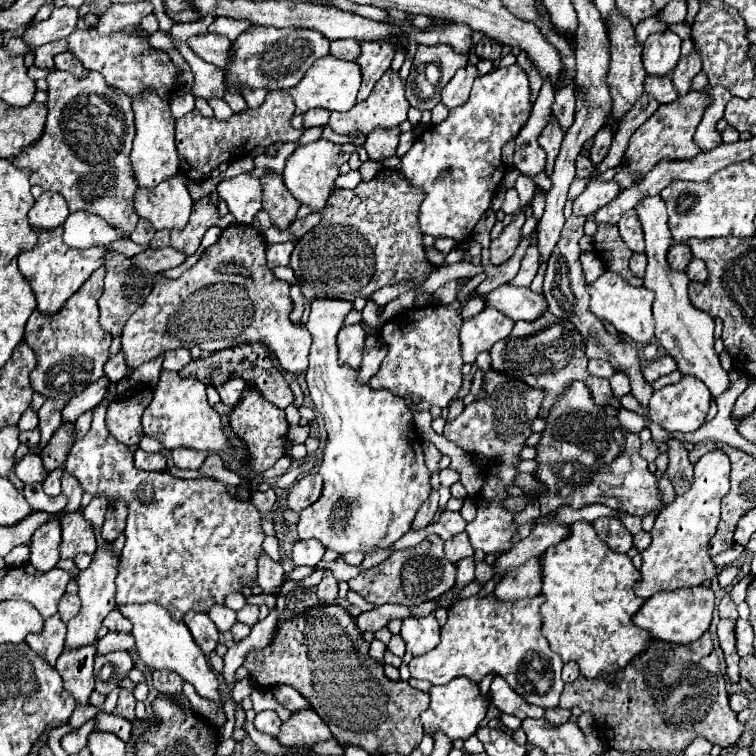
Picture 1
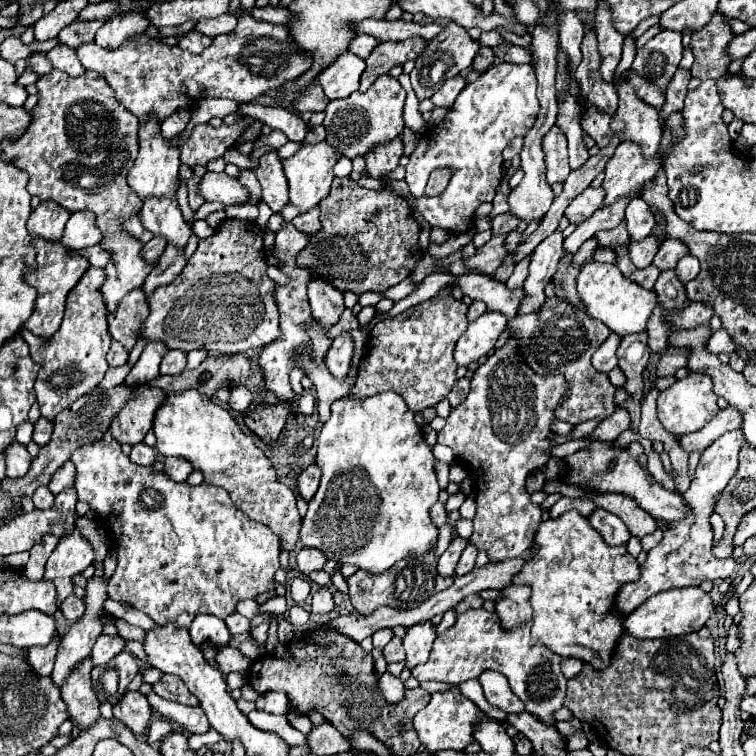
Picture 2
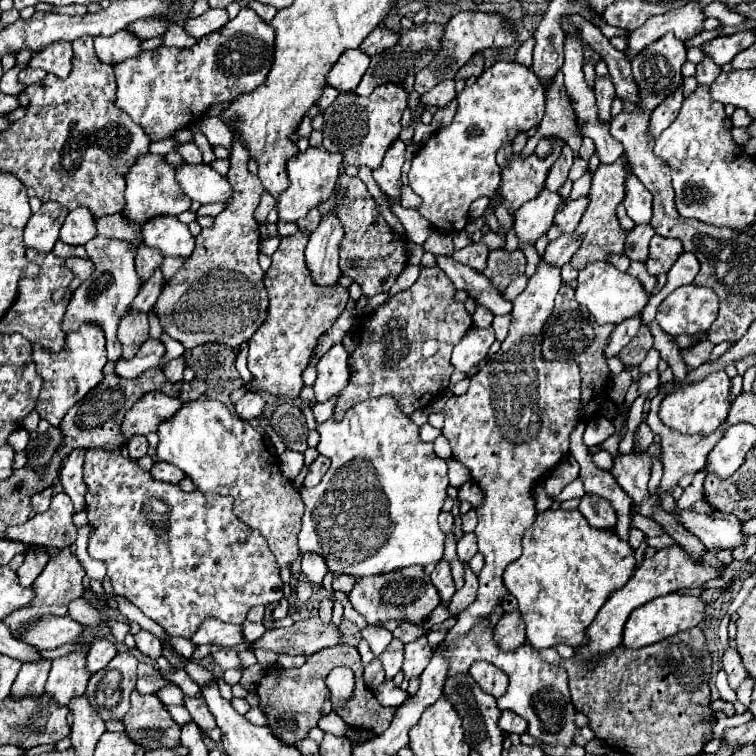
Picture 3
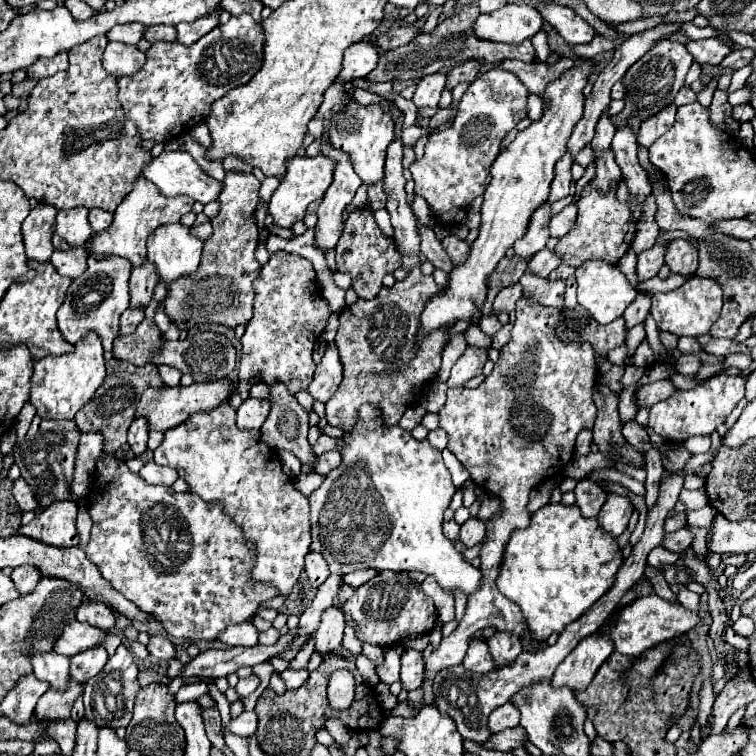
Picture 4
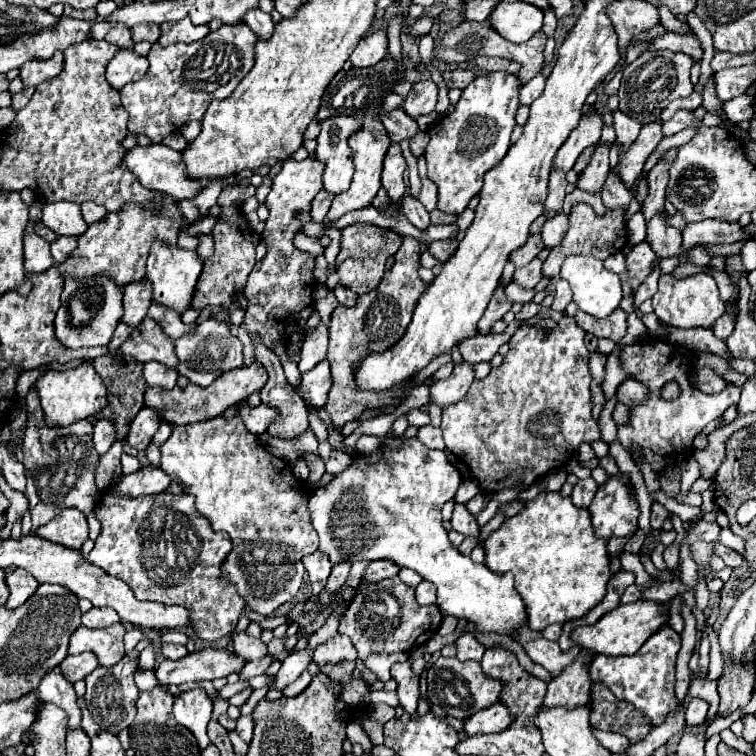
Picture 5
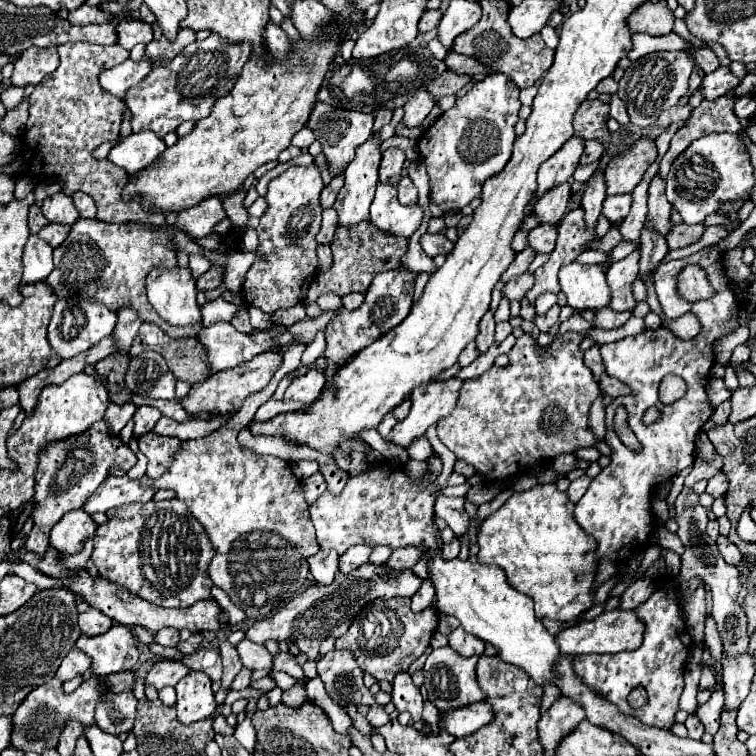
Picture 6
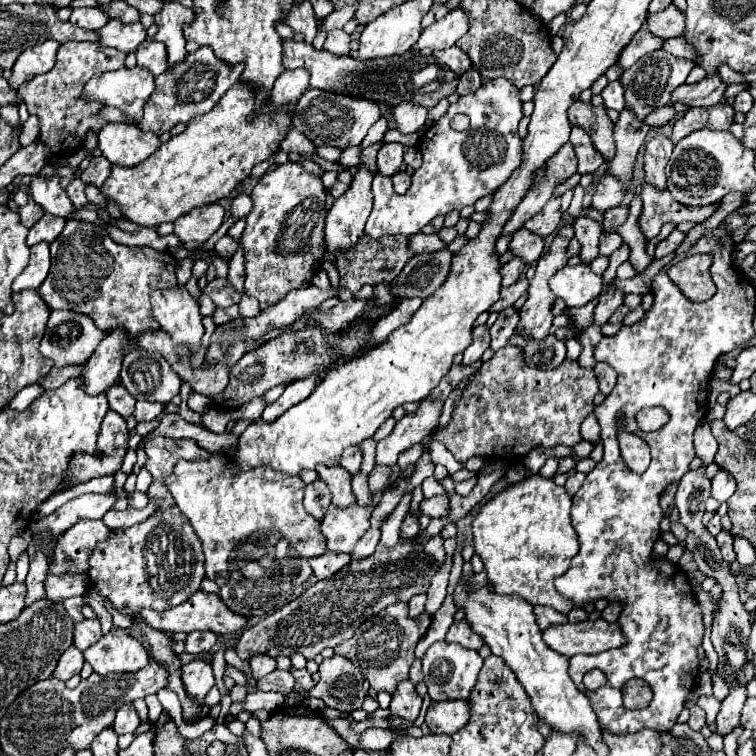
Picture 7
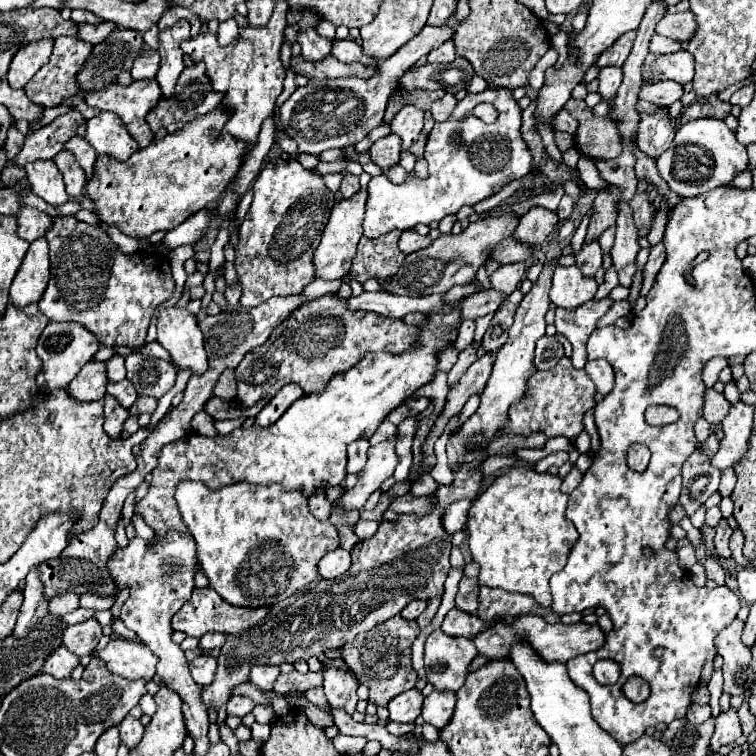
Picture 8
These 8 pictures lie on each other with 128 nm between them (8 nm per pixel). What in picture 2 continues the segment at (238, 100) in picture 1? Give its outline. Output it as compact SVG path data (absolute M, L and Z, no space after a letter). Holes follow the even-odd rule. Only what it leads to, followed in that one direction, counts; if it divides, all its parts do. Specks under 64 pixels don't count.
M246 104L246 106L240 106L238 112L250 114L250 118L258 118L260 122L264 122L274 130L282 130L288 136L288 140L300 142L306 136L306 122L300 118L298 112L290 112L278 106L268 108L262 104Z

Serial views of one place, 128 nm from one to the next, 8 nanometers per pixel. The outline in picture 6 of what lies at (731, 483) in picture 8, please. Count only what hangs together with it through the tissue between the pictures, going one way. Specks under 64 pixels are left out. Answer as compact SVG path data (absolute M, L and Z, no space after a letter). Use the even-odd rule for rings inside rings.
M718 472L716 476L712 476L712 478L708 480L706 492L712 494L714 498L724 498L726 492L728 492L728 478L726 478L722 472Z

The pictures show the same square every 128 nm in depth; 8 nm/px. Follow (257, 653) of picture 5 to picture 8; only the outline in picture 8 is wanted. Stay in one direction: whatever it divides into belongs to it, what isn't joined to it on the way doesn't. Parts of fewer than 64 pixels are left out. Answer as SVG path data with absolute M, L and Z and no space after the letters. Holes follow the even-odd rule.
M254 666L252 672L250 672L250 680L252 680L252 684L256 684L260 690L272 692L278 674L280 674L280 670L278 670L276 666Z

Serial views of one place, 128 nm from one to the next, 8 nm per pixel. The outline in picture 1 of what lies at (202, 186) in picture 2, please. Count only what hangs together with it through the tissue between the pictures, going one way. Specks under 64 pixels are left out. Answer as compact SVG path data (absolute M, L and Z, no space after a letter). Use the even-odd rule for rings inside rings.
M240 174L236 178L226 178L216 186L218 196L228 204L230 214L234 214L238 224L250 224L254 214L262 208L262 188L258 178Z

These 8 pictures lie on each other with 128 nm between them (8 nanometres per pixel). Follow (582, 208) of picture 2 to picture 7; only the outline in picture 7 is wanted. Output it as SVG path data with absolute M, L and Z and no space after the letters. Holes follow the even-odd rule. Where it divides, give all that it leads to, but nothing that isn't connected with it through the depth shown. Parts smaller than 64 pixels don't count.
M520 228L512 234L512 240L508 244L508 250L512 250L514 256L522 258L526 264L534 264L542 252L544 252L544 240L526 228Z

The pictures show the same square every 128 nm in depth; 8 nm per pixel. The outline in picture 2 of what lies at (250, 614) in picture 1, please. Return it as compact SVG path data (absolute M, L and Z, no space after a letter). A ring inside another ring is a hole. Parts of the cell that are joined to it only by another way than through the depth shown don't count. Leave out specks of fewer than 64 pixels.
M275 595L260 605L258 615L269 612L274 614L284 614L287 602L285 597Z

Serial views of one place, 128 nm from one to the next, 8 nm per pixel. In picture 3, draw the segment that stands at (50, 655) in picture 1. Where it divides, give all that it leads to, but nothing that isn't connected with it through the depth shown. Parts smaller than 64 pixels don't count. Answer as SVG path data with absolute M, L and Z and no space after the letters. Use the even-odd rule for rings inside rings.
M44 660L40 664L22 664L14 684L12 684L12 692L10 696L14 700L22 700L24 696L40 696L44 694L44 684L48 678L48 670L50 670L50 662Z

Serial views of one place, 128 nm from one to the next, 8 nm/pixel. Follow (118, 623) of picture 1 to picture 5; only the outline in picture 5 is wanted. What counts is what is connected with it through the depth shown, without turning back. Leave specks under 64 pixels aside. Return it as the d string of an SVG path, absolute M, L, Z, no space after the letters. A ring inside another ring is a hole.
M164 644L162 646L162 654L164 658L170 658L170 660L180 660L188 654L188 648L182 646L182 644Z

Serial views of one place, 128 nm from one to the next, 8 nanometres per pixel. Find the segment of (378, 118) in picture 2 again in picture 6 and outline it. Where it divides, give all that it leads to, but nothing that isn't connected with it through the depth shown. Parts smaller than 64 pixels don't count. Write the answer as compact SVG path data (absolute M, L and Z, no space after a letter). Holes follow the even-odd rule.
M368 138L358 150L356 158L348 164L344 172L344 186L338 192L334 210L338 212L338 224L344 228L354 228L368 218L368 208L374 198L378 184L378 166L380 166L380 140Z

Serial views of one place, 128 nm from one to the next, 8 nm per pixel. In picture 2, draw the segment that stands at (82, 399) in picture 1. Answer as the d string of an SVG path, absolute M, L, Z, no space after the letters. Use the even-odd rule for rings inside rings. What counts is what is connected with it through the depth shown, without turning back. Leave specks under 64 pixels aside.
M126 362L126 364L118 366L118 368L110 368L110 370L106 372L104 380L100 382L100 386L102 386L102 388L112 388L112 386L122 384L122 382L126 380L126 376L130 374L130 370L132 370L132 364L130 364L130 362Z

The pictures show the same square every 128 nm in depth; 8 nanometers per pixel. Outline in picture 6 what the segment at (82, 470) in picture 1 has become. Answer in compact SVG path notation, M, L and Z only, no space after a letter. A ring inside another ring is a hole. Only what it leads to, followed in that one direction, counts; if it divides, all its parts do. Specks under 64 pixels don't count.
M182 500L130 504L106 512L106 516L110 520L98 526L92 550L100 578L122 584L134 596L156 606L190 606L210 598L212 580L206 568L214 552L202 524L186 510Z

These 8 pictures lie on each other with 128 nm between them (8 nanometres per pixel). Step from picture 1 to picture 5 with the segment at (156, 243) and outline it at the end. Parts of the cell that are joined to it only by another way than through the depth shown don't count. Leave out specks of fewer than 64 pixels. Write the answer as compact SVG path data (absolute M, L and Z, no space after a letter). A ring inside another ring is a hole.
M144 278L142 282L134 282L134 284L128 284L124 288L124 316L122 316L122 322L130 328L136 328L146 312L148 312L148 306L150 306L150 282Z

